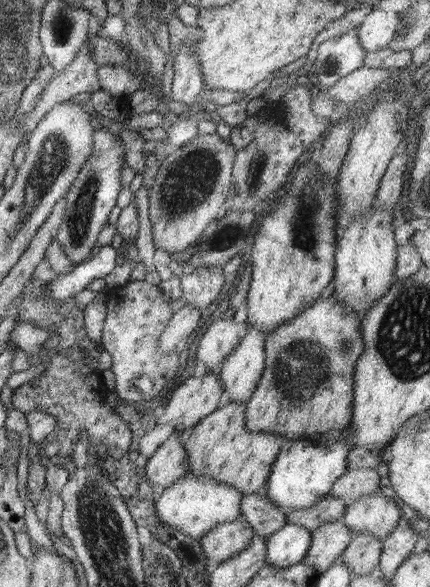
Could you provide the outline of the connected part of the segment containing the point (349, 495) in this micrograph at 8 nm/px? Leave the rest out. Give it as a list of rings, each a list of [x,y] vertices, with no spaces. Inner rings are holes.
[[[376,468],[348,470],[341,475],[331,489],[332,495],[344,500],[346,507],[379,489],[380,474]]]

